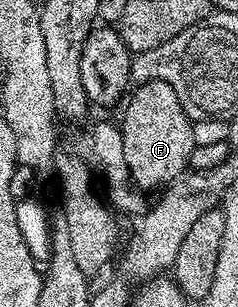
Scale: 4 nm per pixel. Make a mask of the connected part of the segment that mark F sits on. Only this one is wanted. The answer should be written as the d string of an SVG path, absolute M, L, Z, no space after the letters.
M160 78L138 83L130 91L126 102L121 129L123 156L131 170L131 181L143 190L158 191L176 178L182 178L189 167L190 153L196 145L193 140L193 118L187 115L190 113L185 109L177 92L173 92L171 85Z

